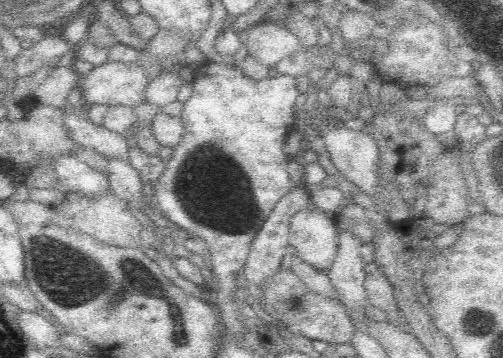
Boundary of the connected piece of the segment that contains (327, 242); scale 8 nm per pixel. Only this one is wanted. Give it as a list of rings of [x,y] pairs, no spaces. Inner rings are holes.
[[[311,205],[292,215],[288,239],[296,257],[327,272],[336,259],[340,234],[332,216]]]

